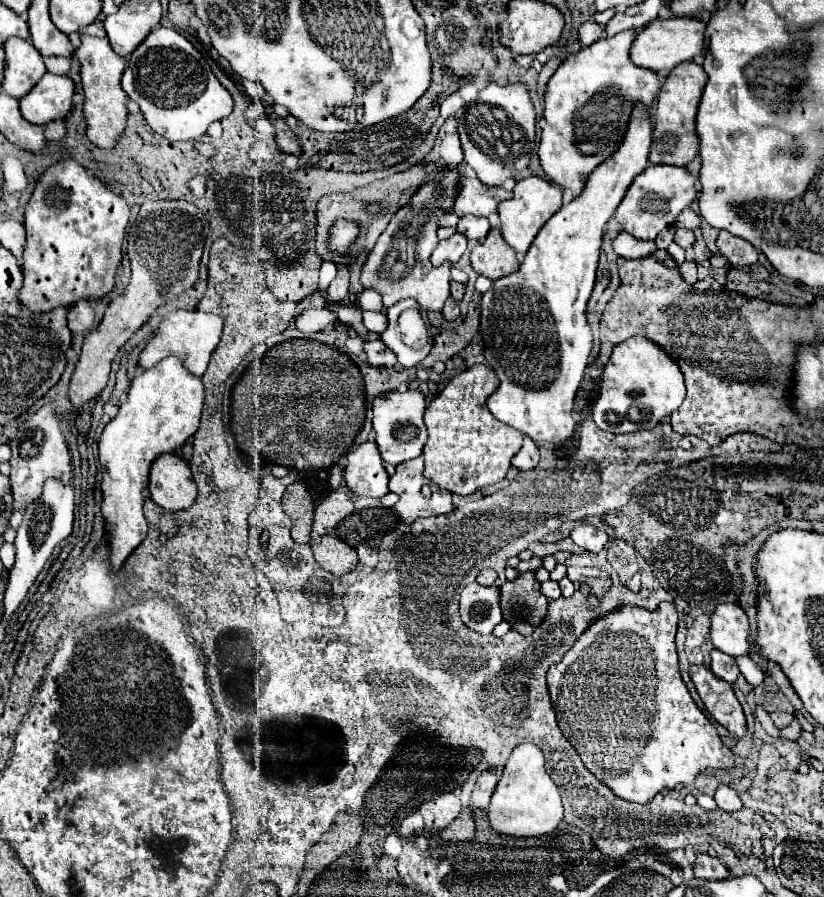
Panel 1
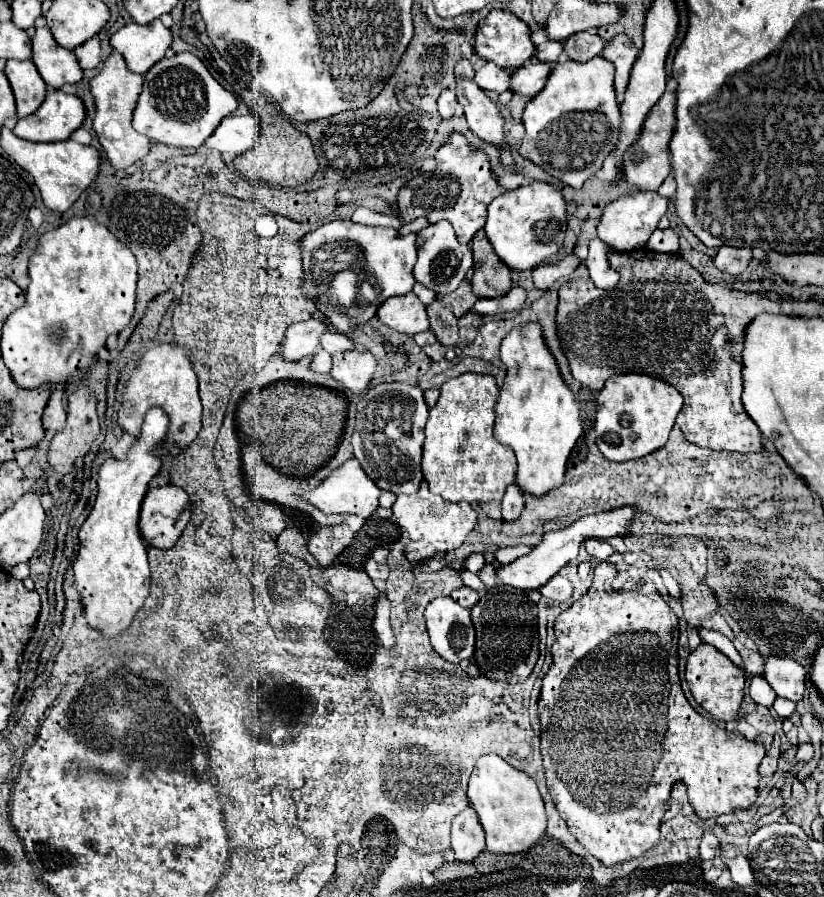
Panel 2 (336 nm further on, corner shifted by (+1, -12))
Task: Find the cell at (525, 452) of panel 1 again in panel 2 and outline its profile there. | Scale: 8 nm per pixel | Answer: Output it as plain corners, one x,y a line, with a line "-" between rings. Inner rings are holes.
509,485
503,495
503,501
501,501
503,521
515,521
521,515
523,505
525,505
525,499
523,499
521,491
517,491
517,485

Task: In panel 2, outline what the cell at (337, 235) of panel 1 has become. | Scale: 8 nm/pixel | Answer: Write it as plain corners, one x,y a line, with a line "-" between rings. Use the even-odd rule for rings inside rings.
337,219
307,233
299,241
303,261
303,295
307,295
315,307
327,317
327,321
341,335
349,337
349,331
357,325
371,321
381,303
393,295
403,295
413,289
413,263
417,259
415,235
397,235
391,227
369,227
353,223
351,219

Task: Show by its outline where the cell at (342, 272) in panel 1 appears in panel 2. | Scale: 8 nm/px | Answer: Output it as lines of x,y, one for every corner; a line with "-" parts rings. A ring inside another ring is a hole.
307,319
301,323
295,323
287,329
283,339
283,359
287,363
299,361
311,353
315,353
319,345
319,337
327,331
327,325
317,319

